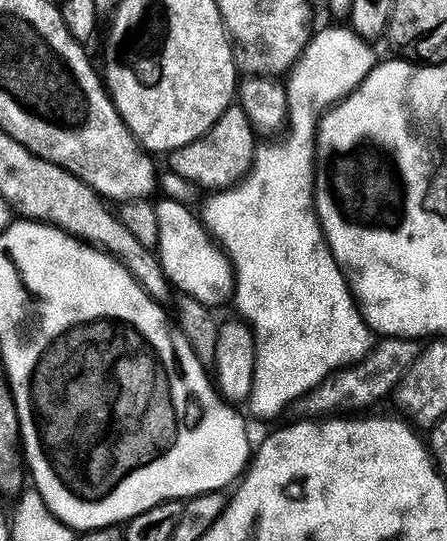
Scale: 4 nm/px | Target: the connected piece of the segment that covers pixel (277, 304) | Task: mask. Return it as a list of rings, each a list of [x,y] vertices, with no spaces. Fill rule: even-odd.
[[[343,27],[343,29],[326,29],[323,33],[315,32],[306,49],[303,50],[301,57],[295,62],[294,68],[288,74],[288,80],[285,82],[286,99],[288,101],[288,132],[283,141],[278,141],[275,145],[257,146],[254,154],[254,161],[250,167],[249,173],[238,182],[232,189],[223,189],[215,192],[202,205],[200,209],[200,220],[205,226],[210,236],[218,242],[219,246],[224,250],[229,258],[230,264],[234,268],[234,292],[232,296],[233,303],[238,304],[237,316],[241,320],[249,324],[251,332],[254,333],[254,343],[256,345],[256,371],[254,372],[254,386],[250,392],[250,400],[248,408],[250,408],[249,416],[251,418],[259,417],[262,421],[270,421],[277,415],[281,409],[288,410],[301,400],[303,396],[310,393],[316,388],[326,377],[330,377],[339,369],[346,366],[357,364],[372,348],[372,330],[366,324],[365,317],[362,316],[362,310],[358,308],[358,302],[354,299],[354,294],[350,292],[350,283],[346,280],[345,273],[336,263],[336,259],[332,255],[329,245],[326,243],[326,237],[322,233],[322,224],[318,222],[318,215],[314,212],[314,171],[316,168],[316,134],[318,131],[318,123],[326,116],[328,110],[333,109],[338,102],[343,101],[345,97],[355,93],[357,89],[364,83],[366,76],[371,73],[376,64],[374,58],[375,46],[371,42],[365,41],[358,36],[353,29]]]

